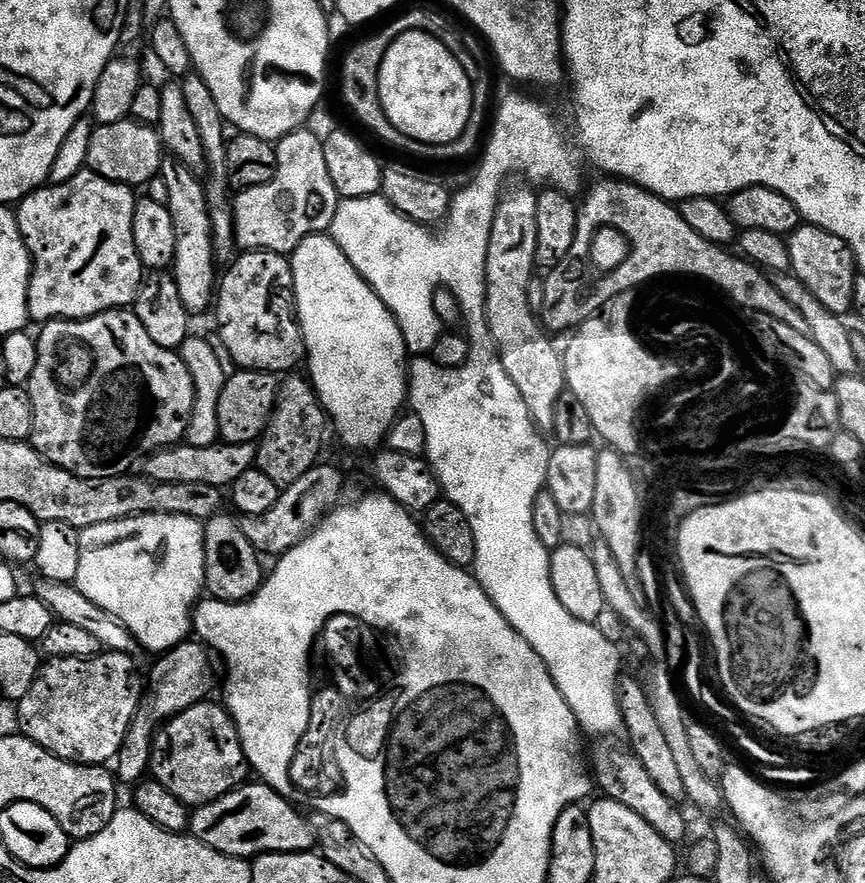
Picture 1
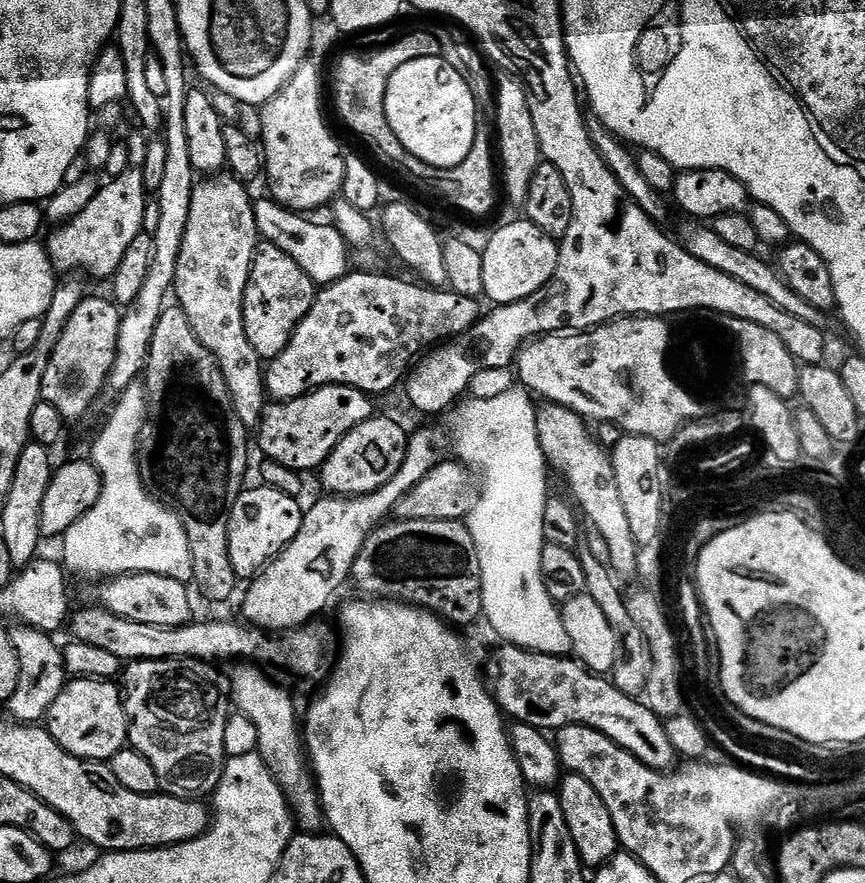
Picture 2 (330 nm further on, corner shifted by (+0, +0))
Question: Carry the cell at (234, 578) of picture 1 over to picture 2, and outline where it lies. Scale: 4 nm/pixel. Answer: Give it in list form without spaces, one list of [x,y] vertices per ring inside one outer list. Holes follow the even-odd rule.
[[[179,306],[165,307],[160,313],[148,351],[148,362],[142,373],[142,383],[148,398],[150,422],[145,424],[140,434],[140,480],[148,493],[175,511],[186,529],[192,559],[191,583],[197,584],[208,600],[228,600],[235,594],[238,585],[234,566],[230,566],[228,523],[234,502],[246,488],[244,475],[248,472],[250,432],[234,410],[230,390],[226,390],[226,378],[222,378],[222,370],[214,354],[198,342],[194,330],[190,330],[190,318],[186,318]]]

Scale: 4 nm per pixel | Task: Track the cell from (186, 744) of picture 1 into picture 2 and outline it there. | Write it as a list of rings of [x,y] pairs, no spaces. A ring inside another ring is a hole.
[[[134,660],[122,672],[128,744],[158,774],[160,792],[183,800],[211,797],[224,773],[230,680],[203,660]]]

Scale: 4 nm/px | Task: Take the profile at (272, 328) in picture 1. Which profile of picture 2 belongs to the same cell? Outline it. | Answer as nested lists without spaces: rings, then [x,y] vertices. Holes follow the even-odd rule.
[[[267,242],[257,247],[256,256],[252,259],[252,273],[244,291],[244,321],[246,338],[250,338],[250,346],[254,346],[261,361],[271,362],[286,350],[294,330],[316,301],[317,291],[317,285],[312,283],[306,270],[290,258],[290,254]]]

